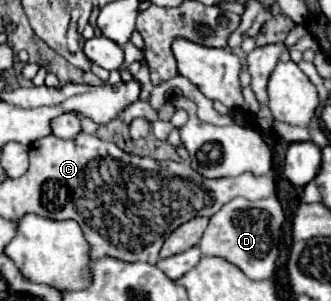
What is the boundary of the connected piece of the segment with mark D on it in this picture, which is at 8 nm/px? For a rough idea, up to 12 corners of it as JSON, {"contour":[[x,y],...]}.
{"contour":[[233,198],[199,242],[251,280],[275,272],[277,198]]}

